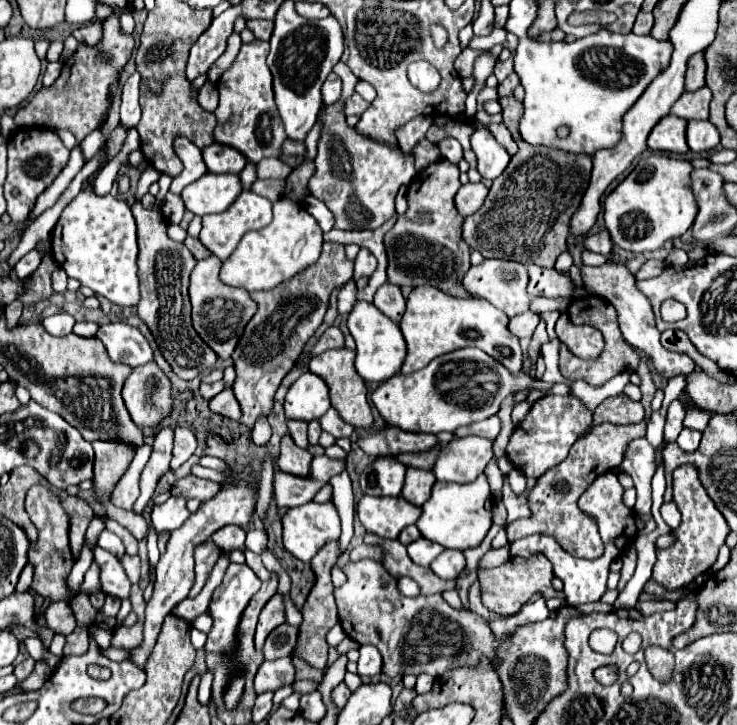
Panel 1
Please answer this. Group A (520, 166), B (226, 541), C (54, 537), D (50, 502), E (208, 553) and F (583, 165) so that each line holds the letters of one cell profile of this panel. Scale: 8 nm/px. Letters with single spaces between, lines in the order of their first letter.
A F
B
C D
E

